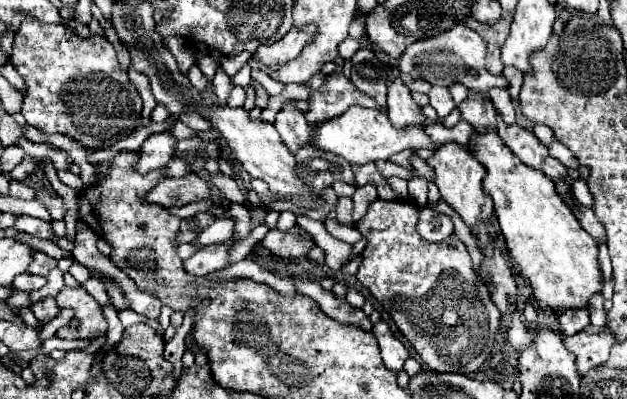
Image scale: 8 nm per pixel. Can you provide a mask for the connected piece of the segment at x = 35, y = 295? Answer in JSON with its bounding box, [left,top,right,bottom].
[29,268,65,304]

